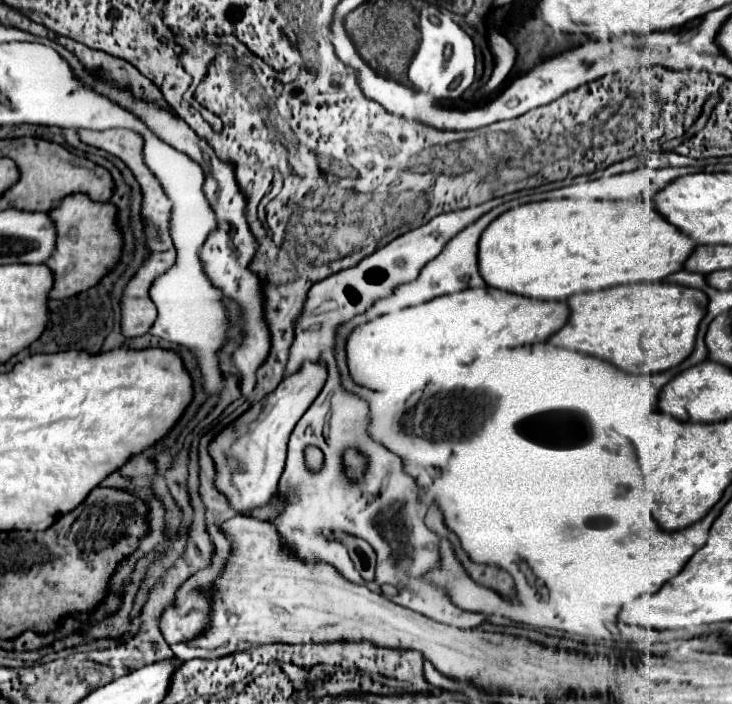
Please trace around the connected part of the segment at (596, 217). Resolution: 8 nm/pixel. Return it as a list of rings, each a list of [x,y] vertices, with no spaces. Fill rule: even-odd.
[[[547,199],[519,205],[499,215],[481,235],[479,241],[479,269],[487,285],[509,293],[565,301],[575,293],[599,291],[623,283],[661,281],[667,275],[683,269],[681,263],[689,259],[695,241],[683,231],[675,229],[657,213],[651,201],[583,201],[583,199]]]

